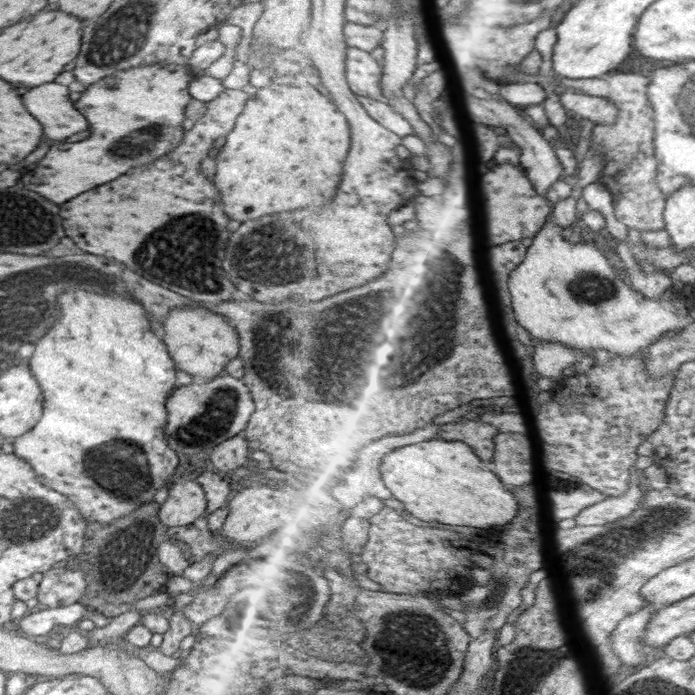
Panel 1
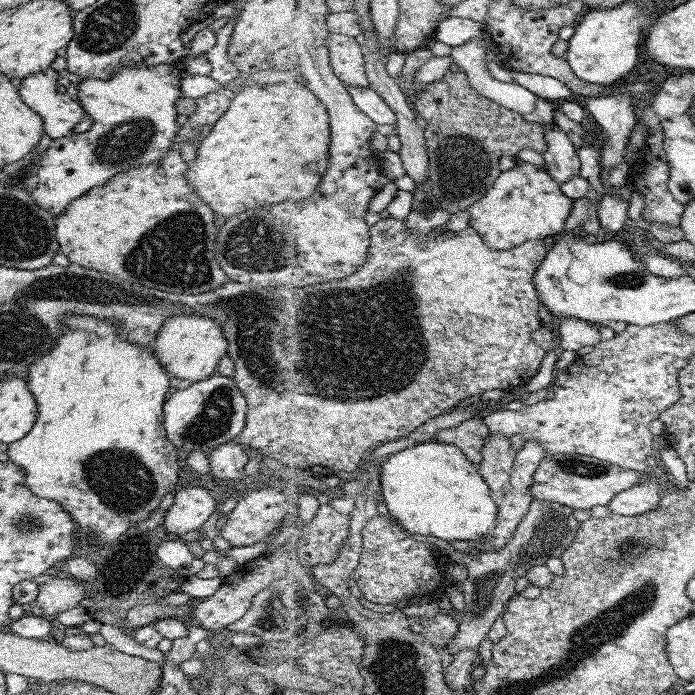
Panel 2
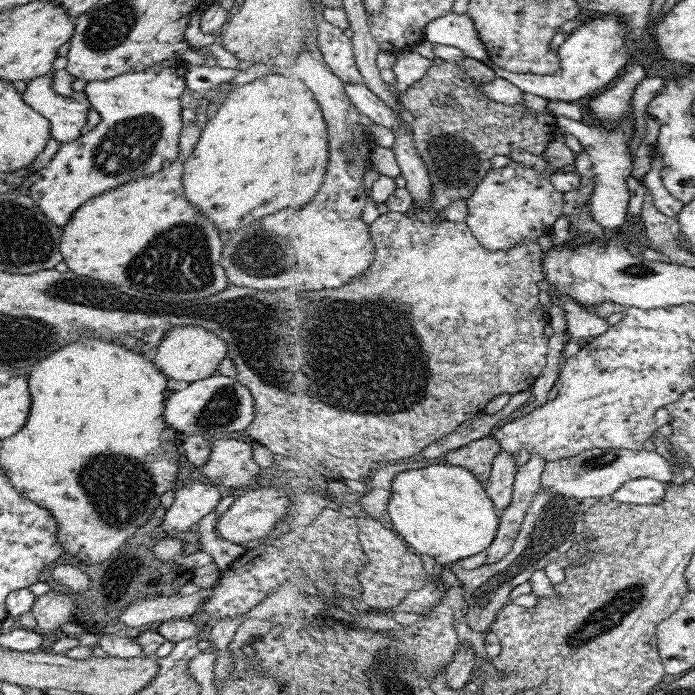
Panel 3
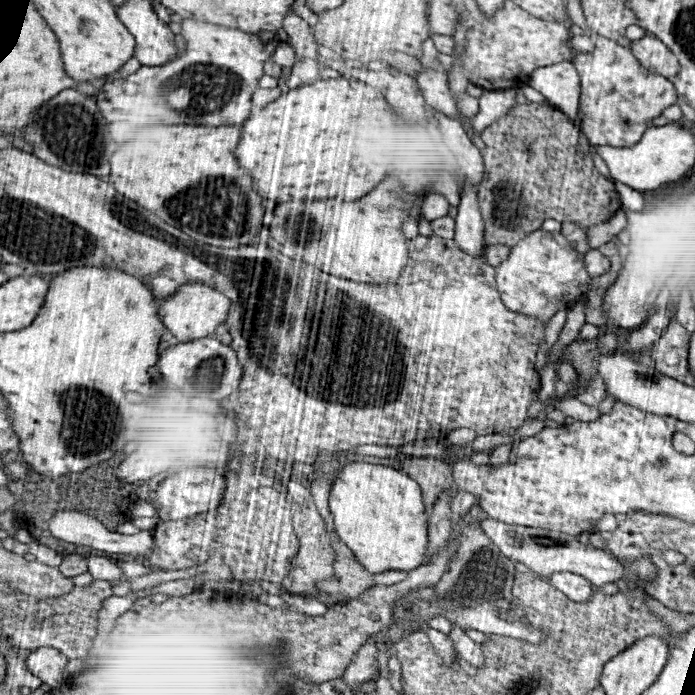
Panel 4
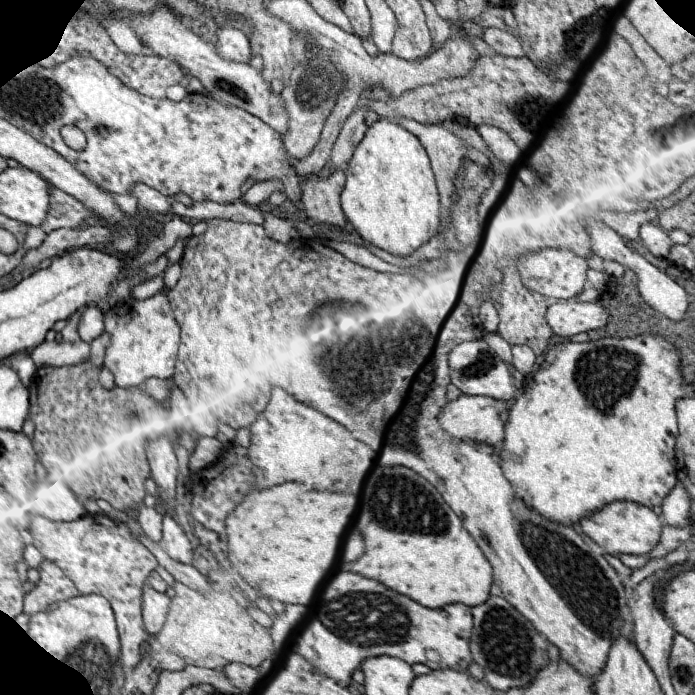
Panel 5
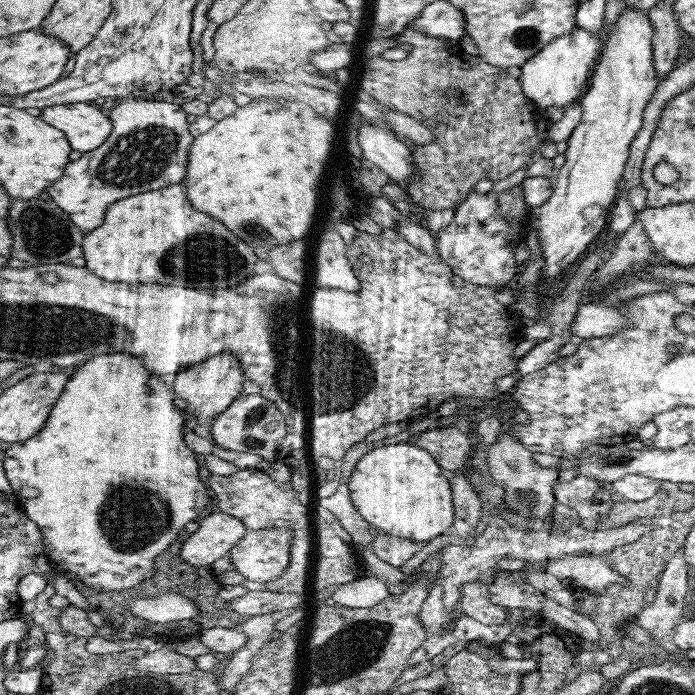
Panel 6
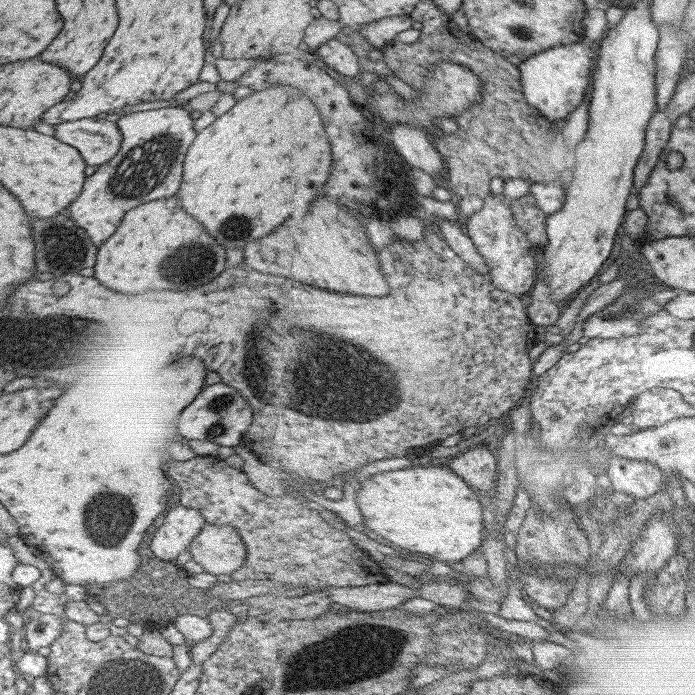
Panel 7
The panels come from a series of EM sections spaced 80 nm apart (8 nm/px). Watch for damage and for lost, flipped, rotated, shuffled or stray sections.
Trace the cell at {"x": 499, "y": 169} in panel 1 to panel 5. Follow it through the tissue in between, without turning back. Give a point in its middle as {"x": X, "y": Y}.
{"x": 143, "y": 337}

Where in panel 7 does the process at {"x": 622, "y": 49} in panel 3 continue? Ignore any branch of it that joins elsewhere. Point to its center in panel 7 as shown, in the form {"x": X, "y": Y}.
{"x": 555, "y": 82}

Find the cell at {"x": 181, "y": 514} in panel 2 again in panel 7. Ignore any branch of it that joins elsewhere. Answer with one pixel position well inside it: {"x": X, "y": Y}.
{"x": 181, "y": 524}

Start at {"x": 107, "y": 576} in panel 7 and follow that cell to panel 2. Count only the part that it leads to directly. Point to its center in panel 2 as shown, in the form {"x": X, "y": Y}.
{"x": 98, "y": 447}

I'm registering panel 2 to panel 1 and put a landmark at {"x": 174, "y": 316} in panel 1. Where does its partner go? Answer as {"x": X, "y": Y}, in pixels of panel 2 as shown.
{"x": 164, "y": 316}

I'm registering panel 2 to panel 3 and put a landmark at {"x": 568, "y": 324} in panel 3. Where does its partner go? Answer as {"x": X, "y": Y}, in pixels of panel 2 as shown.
{"x": 561, "y": 331}

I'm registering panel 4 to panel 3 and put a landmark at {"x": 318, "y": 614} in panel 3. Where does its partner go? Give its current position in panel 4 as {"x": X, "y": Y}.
{"x": 231, "y": 592}

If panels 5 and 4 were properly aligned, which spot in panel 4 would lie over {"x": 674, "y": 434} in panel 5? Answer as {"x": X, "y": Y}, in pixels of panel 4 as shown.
{"x": 1, "y": 409}

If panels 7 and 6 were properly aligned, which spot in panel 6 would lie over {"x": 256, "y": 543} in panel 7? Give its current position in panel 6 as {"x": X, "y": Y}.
{"x": 301, "y": 552}

